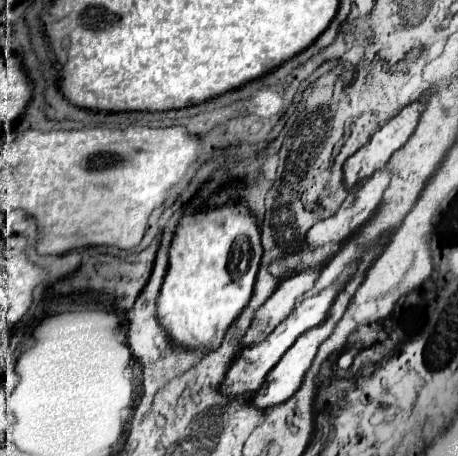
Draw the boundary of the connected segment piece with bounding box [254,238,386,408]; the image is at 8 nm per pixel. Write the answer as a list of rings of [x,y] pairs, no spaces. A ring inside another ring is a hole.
[[[384,238],[384,240],[382,240],[382,244],[378,244],[374,250],[366,252],[366,256],[364,256],[362,264],[358,266],[358,272],[354,274],[354,280],[350,280],[350,282],[346,284],[346,288],[338,294],[338,298],[334,300],[334,306],[330,308],[330,312],[328,312],[326,320],[324,320],[318,328],[312,328],[310,332],[304,332],[304,334],[294,342],[294,346],[290,348],[290,352],[286,352],[286,356],[282,356],[282,360],[276,364],[274,372],[270,372],[270,374],[266,376],[266,382],[264,382],[264,384],[260,386],[260,390],[254,394],[254,404],[256,404],[258,408],[272,408],[272,406],[276,406],[276,404],[282,404],[284,400],[288,400],[288,398],[298,390],[298,386],[300,386],[300,384],[302,384],[302,380],[304,380],[306,370],[310,368],[310,364],[312,364],[312,360],[314,360],[314,356],[316,356],[316,352],[318,352],[318,348],[320,348],[320,344],[322,344],[322,342],[324,342],[324,340],[334,332],[334,328],[336,328],[338,320],[340,320],[340,318],[342,318],[342,314],[346,312],[346,306],[348,306],[350,298],[354,296],[356,288],[362,284],[362,280],[364,280],[364,276],[366,276],[368,266],[370,266],[370,264],[378,258],[378,254],[382,252],[384,242],[386,242],[386,238]]]

